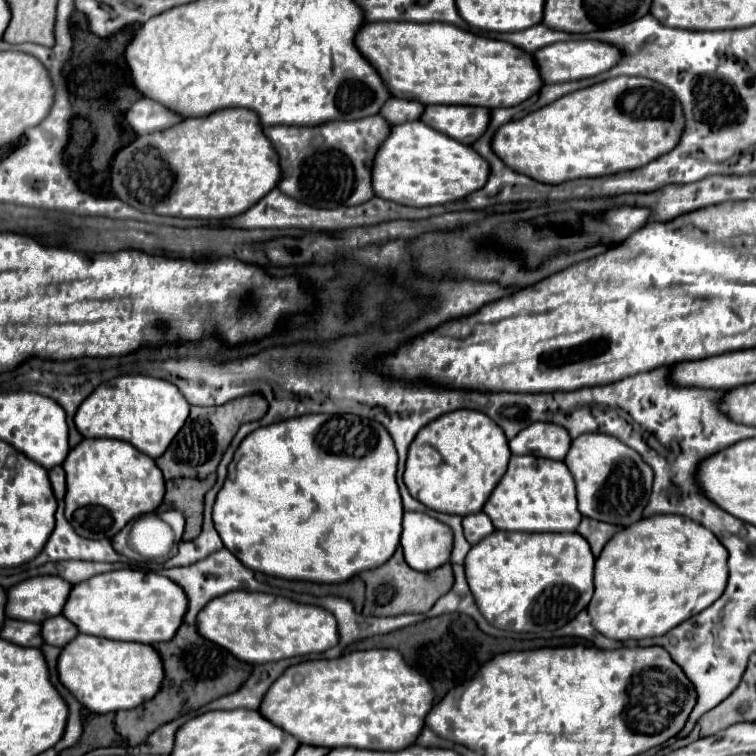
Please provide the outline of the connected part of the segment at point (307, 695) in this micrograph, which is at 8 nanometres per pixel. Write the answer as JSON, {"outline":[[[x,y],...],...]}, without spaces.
{"outline":[[[395,649],[353,651],[337,659],[317,659],[291,665],[265,693],[259,713],[267,721],[281,727],[285,733],[297,737],[301,745],[317,747],[357,747],[373,751],[397,751],[415,743],[423,729],[427,711],[433,705],[433,689],[423,675],[411,671]]]}

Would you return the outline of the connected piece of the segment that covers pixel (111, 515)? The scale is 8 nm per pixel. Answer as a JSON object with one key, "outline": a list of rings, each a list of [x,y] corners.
{"outline":[[[83,439],[77,447],[69,451],[63,469],[67,473],[67,495],[65,495],[65,517],[71,527],[87,539],[111,539],[121,531],[127,521],[137,519],[143,513],[153,513],[165,495],[165,481],[161,469],[151,457],[137,451],[131,443],[119,439]]]}

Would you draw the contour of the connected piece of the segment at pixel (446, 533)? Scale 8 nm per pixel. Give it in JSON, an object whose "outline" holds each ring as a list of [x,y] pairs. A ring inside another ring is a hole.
{"outline":[[[425,513],[403,515],[401,547],[409,567],[417,571],[433,571],[449,561],[453,549],[453,533],[441,521]]]}

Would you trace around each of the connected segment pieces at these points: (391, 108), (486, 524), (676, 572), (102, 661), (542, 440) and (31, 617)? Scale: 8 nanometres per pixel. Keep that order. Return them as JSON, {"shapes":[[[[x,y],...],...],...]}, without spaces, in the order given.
{"shapes":[[[[391,97],[379,111],[379,115],[389,121],[389,123],[405,123],[409,119],[417,119],[417,115],[421,115],[421,103],[413,103],[413,101],[405,101],[405,99],[395,99]]],[[[473,513],[473,515],[465,515],[463,517],[463,533],[465,539],[475,545],[479,543],[483,537],[487,537],[489,533],[493,533],[493,523],[485,513]]],[[[655,515],[625,527],[603,547],[595,563],[595,595],[587,607],[593,627],[615,641],[661,637],[673,627],[713,605],[727,585],[727,549],[693,519],[681,515]]],[[[79,633],[63,647],[57,659],[57,675],[83,707],[93,713],[111,713],[119,709],[133,709],[149,701],[149,697],[159,691],[163,667],[151,645],[121,643]]],[[[533,423],[515,439],[511,439],[509,447],[513,455],[533,453],[539,457],[561,461],[571,447],[571,437],[565,427],[559,427],[555,423]]],[[[57,575],[31,577],[7,591],[7,617],[43,623],[61,613],[71,583]]]]}

